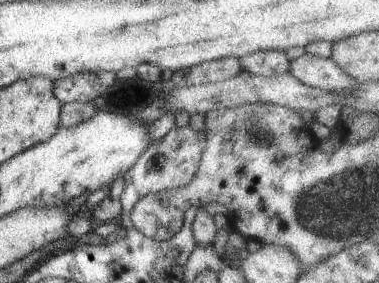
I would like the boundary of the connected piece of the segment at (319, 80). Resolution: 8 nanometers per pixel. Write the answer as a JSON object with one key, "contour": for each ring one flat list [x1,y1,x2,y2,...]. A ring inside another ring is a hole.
{"contour":[[304,52,290,61,288,72,294,79,328,93,348,93,357,81,344,73,332,58,323,58]]}

